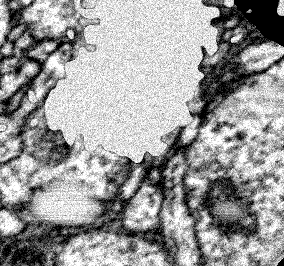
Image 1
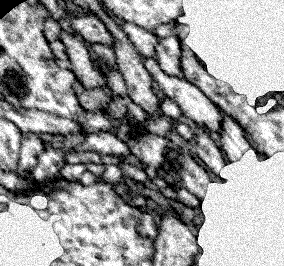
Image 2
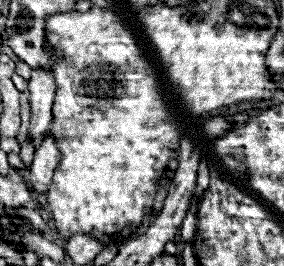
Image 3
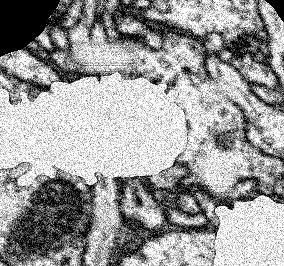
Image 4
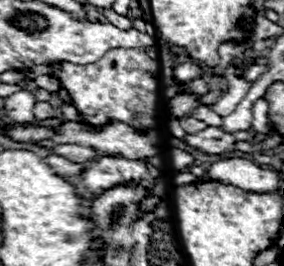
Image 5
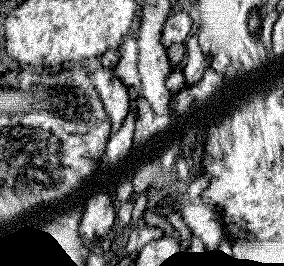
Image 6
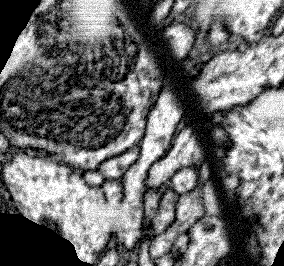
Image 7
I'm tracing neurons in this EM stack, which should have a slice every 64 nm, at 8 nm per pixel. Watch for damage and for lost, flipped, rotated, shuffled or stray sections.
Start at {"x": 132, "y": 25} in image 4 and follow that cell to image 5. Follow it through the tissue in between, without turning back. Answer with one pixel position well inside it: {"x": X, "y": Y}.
{"x": 183, "y": 73}

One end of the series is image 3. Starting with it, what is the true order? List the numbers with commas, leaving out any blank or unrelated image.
3, 1, 4, 5, 6, 2, 7

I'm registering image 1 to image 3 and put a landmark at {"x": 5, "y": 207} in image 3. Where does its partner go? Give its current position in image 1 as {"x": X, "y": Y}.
{"x": 60, "y": 0}

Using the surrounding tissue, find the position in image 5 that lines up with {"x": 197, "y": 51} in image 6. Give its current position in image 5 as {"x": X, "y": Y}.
{"x": 48, "y": 89}

